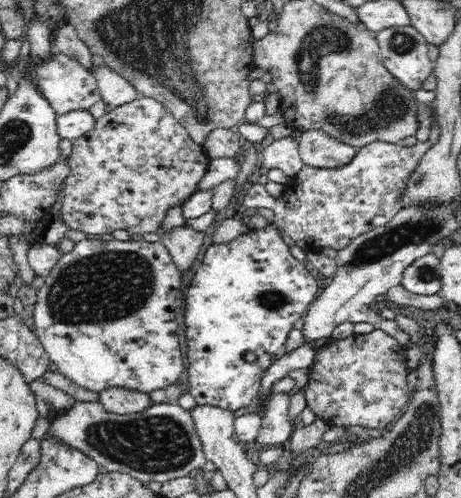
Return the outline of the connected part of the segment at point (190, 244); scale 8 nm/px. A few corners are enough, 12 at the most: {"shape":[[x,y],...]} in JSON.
{"shape":[[191,227],[161,235],[172,261],[188,271],[204,243]]}

